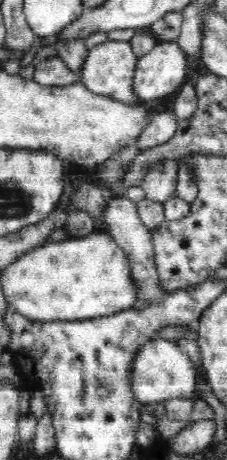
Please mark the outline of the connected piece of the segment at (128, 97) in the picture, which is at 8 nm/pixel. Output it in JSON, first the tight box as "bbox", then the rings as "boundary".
{"bbox":[79,40,139,104],"boundary":[[[108,40],[90,48],[85,56],[86,60],[82,65],[79,75],[80,83],[90,90],[90,93],[103,97],[112,98],[126,104],[139,104],[138,96],[133,90],[133,76],[137,70],[137,60],[139,59],[130,44],[126,40]]]}

